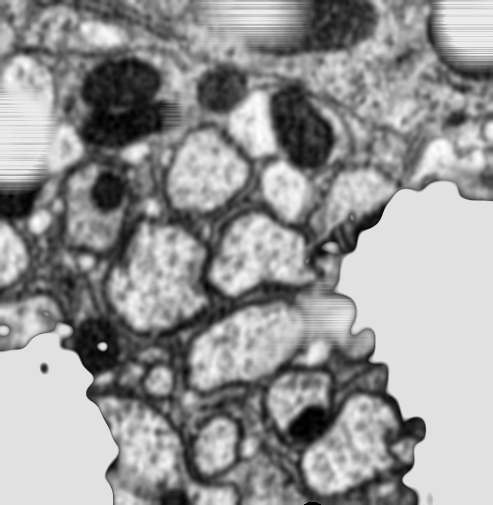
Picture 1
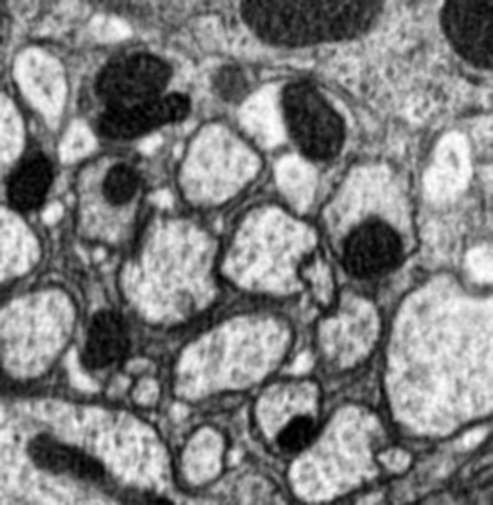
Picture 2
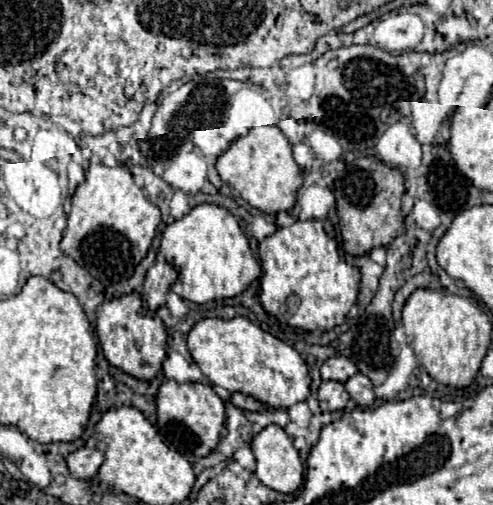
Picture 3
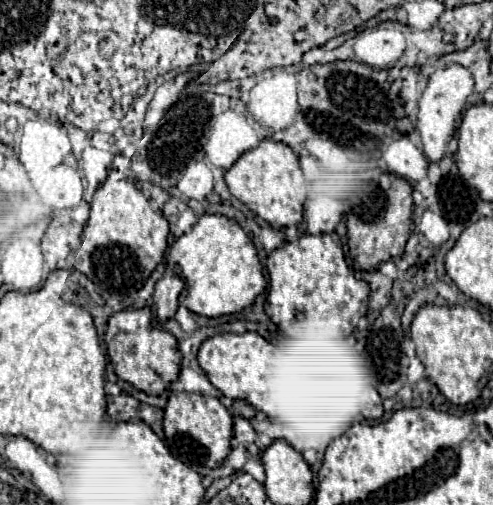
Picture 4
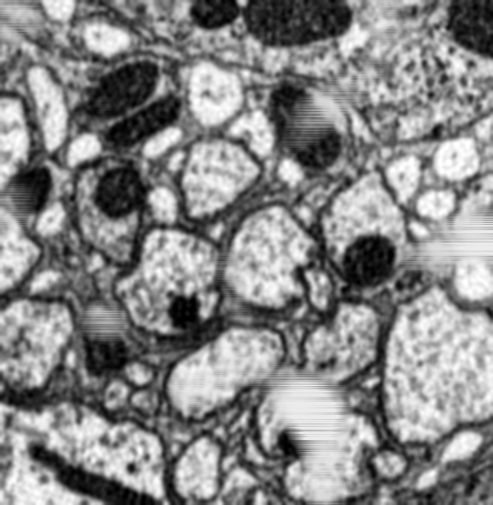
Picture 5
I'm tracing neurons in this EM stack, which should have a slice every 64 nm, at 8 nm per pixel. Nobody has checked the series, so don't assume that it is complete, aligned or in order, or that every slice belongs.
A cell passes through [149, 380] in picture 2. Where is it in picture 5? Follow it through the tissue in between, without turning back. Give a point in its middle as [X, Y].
[146, 401]

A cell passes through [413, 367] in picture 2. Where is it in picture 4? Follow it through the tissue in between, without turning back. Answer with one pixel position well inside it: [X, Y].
[42, 373]

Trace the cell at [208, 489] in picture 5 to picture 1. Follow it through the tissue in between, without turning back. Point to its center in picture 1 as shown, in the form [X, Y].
[215, 448]

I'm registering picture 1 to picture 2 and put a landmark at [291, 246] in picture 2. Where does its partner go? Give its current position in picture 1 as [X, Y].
[278, 255]

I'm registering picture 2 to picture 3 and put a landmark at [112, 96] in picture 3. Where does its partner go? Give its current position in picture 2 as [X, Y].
[394, 97]

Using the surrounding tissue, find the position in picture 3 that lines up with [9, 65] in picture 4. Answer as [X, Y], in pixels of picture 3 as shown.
[17, 75]

